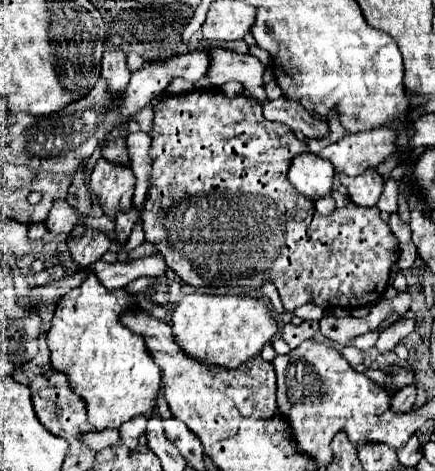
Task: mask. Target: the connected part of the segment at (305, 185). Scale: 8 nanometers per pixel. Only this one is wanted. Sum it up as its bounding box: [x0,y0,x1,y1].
[287,153,333,201]

